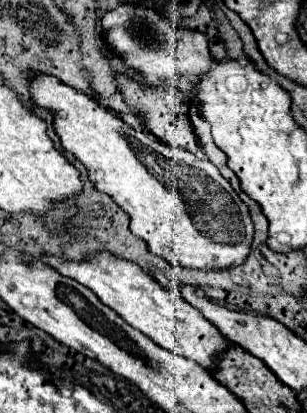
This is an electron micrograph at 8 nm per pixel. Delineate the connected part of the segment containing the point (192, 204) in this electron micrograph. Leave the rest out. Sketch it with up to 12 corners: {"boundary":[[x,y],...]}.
{"boundary":[[52,76],[34,104],[152,254],[244,264],[254,224],[214,164]]}

